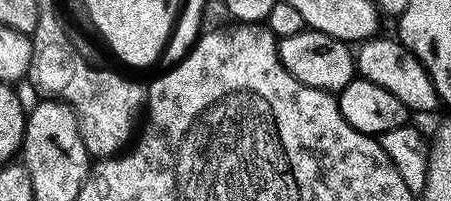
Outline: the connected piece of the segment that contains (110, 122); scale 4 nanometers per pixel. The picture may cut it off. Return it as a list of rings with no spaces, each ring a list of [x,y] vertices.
[[[42,19],[38,22],[31,33],[31,39],[33,53],[28,79],[33,81],[38,93],[45,98],[62,100],[64,104],[73,107],[90,157],[108,158],[118,155],[134,139],[138,127],[137,108],[144,109],[147,104],[146,89],[137,88],[135,81],[117,72],[109,76],[105,66],[88,64],[77,53],[76,43],[72,39],[69,41],[68,34],[53,20]]]

